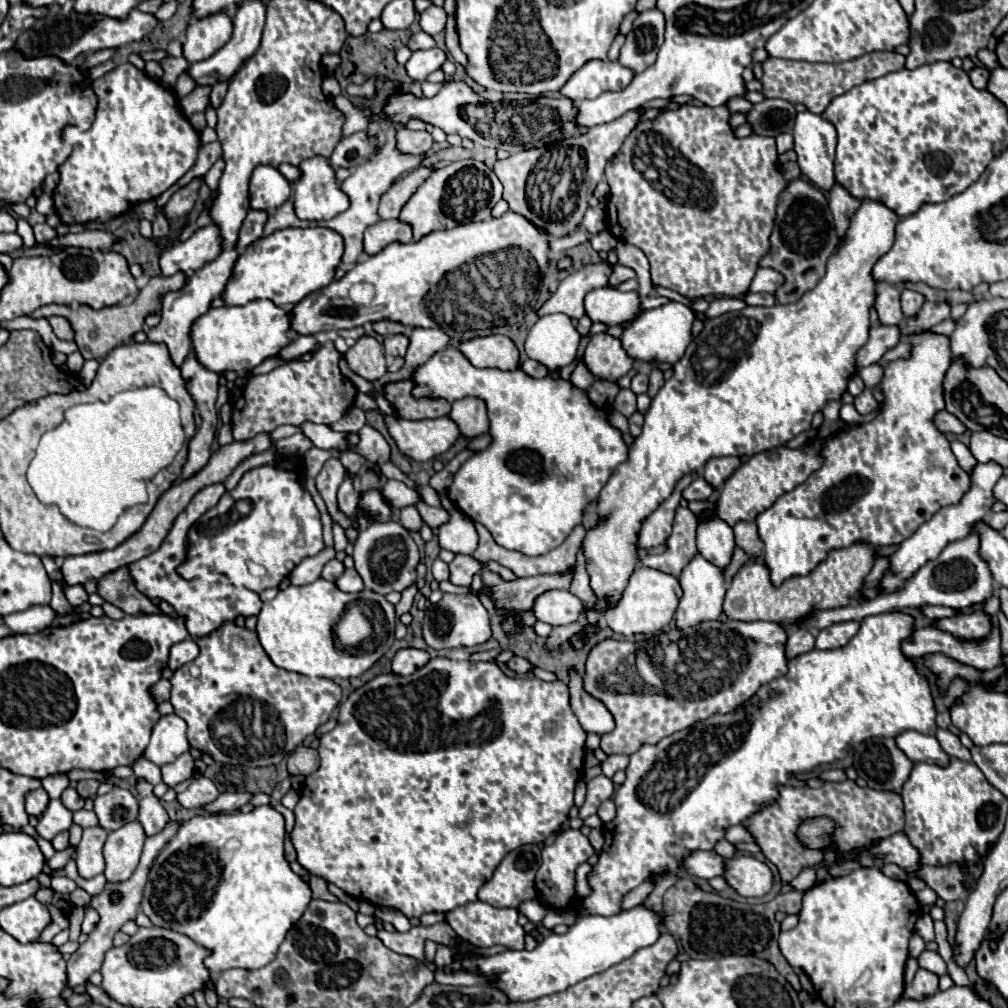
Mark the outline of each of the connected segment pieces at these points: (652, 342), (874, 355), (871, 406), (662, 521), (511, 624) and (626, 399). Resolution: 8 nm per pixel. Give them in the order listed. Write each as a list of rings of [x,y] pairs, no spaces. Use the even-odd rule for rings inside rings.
[[[669,300],[667,304],[663,304],[659,308],[639,314],[633,320],[633,324],[623,332],[621,344],[625,344],[625,350],[629,352],[629,356],[633,356],[639,362],[659,360],[659,362],[675,364],[685,354],[685,348],[691,342],[693,322],[695,322],[695,312],[689,306]]]
[[[873,326],[869,332],[869,340],[867,344],[857,352],[857,368],[863,366],[871,366],[875,362],[879,362],[879,358],[893,346],[897,346],[897,342],[901,340],[901,330],[899,326]]]
[[[865,388],[863,394],[859,394],[855,398],[855,408],[861,416],[869,416],[877,406],[879,406],[879,402],[873,398],[871,389]]]
[[[689,474],[685,476],[673,490],[673,494],[659,504],[657,510],[653,510],[641,524],[641,530],[639,530],[639,546],[643,548],[653,548],[653,546],[659,546],[667,540],[669,532],[671,532],[671,524],[673,524],[673,516],[675,516],[675,510],[679,506],[679,500],[681,500],[681,492],[683,488],[687,488],[691,484],[691,480],[695,478],[697,474]]]
[[[571,568],[567,572],[541,574],[541,576],[533,576],[533,578],[519,578],[515,582],[505,582],[499,574],[495,574],[491,570],[483,570],[481,578],[483,578],[483,584],[493,586],[495,604],[505,606],[509,610],[505,622],[501,624],[501,628],[505,632],[509,632],[509,630],[517,628],[517,624],[515,624],[517,610],[531,608],[535,604],[537,596],[541,596],[547,590],[569,590],[569,586],[573,582],[573,574],[575,574],[575,568]]]
[[[621,390],[615,398],[615,410],[619,410],[623,416],[631,416],[637,412],[637,404],[635,404],[635,394],[631,390]]]

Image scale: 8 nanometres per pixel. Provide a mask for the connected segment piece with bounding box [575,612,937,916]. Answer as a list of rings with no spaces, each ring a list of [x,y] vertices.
[[[887,612],[887,614],[879,614],[879,616],[867,616],[861,620],[861,628],[859,632],[849,640],[847,646],[843,648],[835,648],[835,650],[813,650],[813,652],[805,652],[801,656],[795,656],[789,660],[789,672],[783,678],[771,680],[769,684],[761,686],[757,690],[757,694],[753,696],[753,700],[749,700],[749,710],[747,704],[743,704],[741,708],[729,712],[729,714],[721,714],[721,716],[711,716],[709,720],[697,722],[693,724],[693,728],[685,728],[681,732],[675,732],[673,736],[667,736],[663,740],[659,740],[657,744],[649,746],[641,746],[635,754],[631,754],[631,762],[627,766],[627,778],[623,782],[623,786],[615,792],[613,800],[617,806],[617,816],[615,820],[603,824],[603,836],[605,836],[605,844],[603,850],[599,854],[599,862],[593,866],[593,872],[589,876],[589,884],[593,888],[593,894],[585,898],[585,912],[575,912],[577,916],[583,914],[601,914],[601,916],[611,916],[621,912],[621,898],[633,890],[635,886],[639,886],[649,874],[653,872],[673,872],[679,874],[681,872],[681,860],[691,852],[691,850],[713,850],[715,842],[723,838],[725,828],[739,824],[741,820],[745,820],[747,816],[751,816],[753,812],[757,812],[761,806],[777,800],[779,796],[779,788],[787,782],[787,778],[791,774],[797,772],[807,772],[819,764],[829,764],[835,760],[845,758],[845,754],[849,752],[849,748],[865,738],[873,738],[873,736],[881,736],[881,738],[895,738],[897,734],[901,734],[903,730],[917,730],[921,734],[935,734],[937,732],[937,724],[935,724],[935,704],[933,704],[933,694],[931,694],[931,686],[927,682],[925,676],[921,676],[915,668],[915,664],[901,652],[901,644],[903,642],[911,642],[911,634],[915,632],[915,618],[911,614],[905,612]]]

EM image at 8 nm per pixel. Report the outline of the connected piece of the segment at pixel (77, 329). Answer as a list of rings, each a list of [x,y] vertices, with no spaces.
[[[177,272],[175,276],[169,276],[169,278],[151,278],[149,284],[145,288],[141,288],[139,296],[135,298],[133,304],[129,306],[113,306],[113,308],[101,308],[101,310],[93,310],[93,308],[85,308],[85,306],[73,306],[73,308],[65,308],[65,306],[59,306],[59,304],[49,304],[49,306],[43,306],[37,309],[30,316],[32,318],[49,318],[51,316],[62,316],[69,320],[73,332],[75,332],[75,344],[79,346],[79,352],[83,354],[85,360],[103,360],[103,356],[113,350],[115,346],[127,342],[133,338],[133,334],[137,334],[143,324],[145,324],[145,318],[149,314],[155,314],[161,310],[161,300],[167,292],[173,292],[173,290],[179,290],[183,284],[185,284],[187,276],[183,272]]]

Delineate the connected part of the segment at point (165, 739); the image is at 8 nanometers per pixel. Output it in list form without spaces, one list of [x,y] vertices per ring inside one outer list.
[[[177,714],[161,716],[153,728],[151,742],[143,756],[157,766],[169,764],[177,760],[183,752],[189,750],[189,742],[185,736],[185,722]]]

